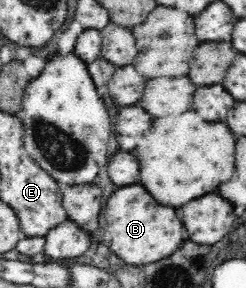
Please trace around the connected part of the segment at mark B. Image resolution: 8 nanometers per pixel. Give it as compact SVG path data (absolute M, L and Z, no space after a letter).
M129 185L117 189L107 199L103 215L107 221L103 243L129 265L141 266L155 263L161 260L161 257L171 255L183 241L181 235L183 225L181 221L175 221L177 211L173 207L159 205L141 185Z

